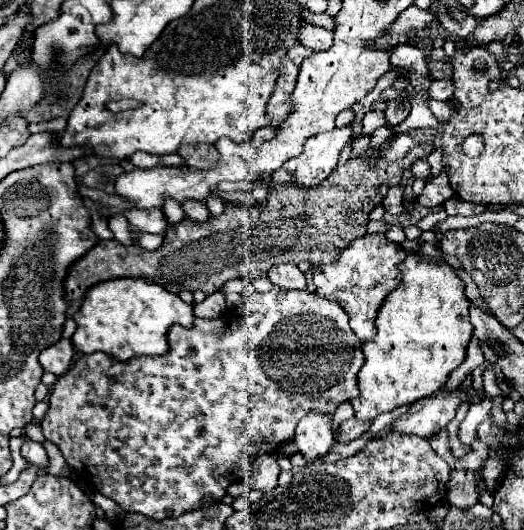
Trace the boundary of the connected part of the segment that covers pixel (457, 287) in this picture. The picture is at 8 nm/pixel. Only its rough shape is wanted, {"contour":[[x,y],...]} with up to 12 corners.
{"contour":[[407,254],[363,342],[357,420],[443,388],[473,334],[465,282]]}

